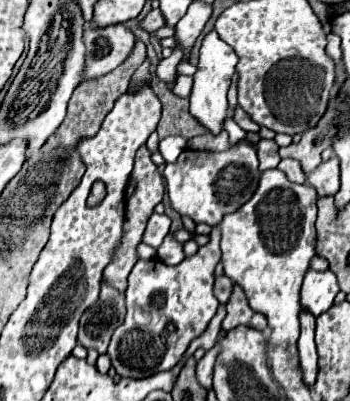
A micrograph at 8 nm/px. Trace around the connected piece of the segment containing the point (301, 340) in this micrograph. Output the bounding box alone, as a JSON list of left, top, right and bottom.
[298,311,316,385]

